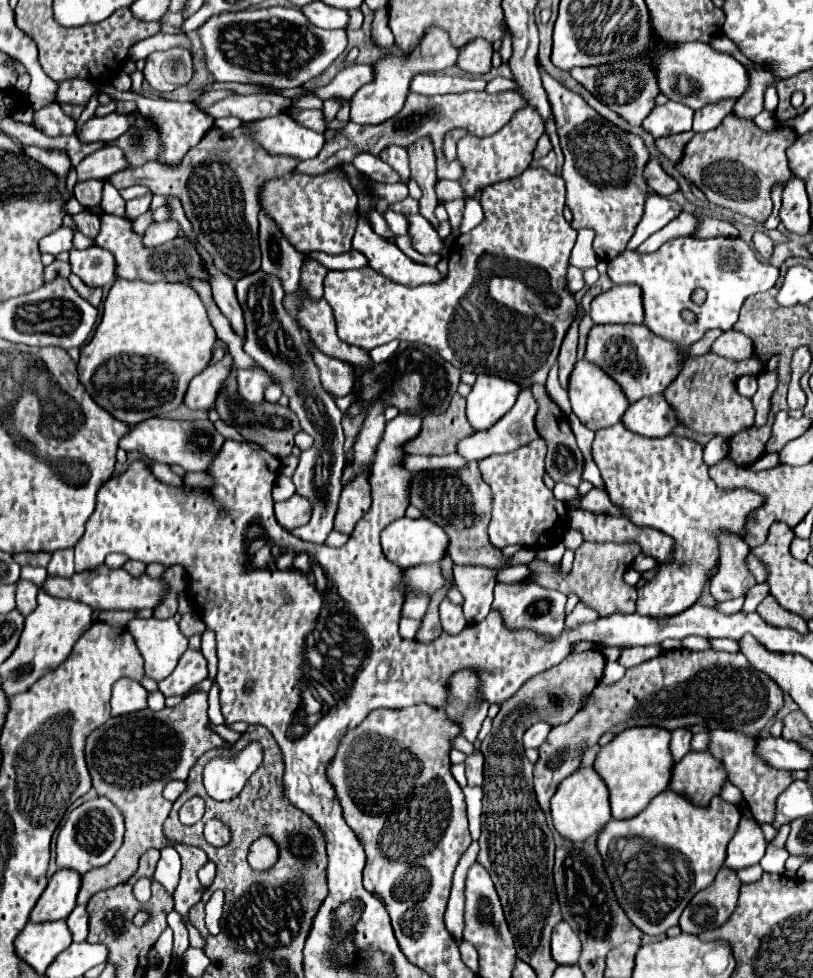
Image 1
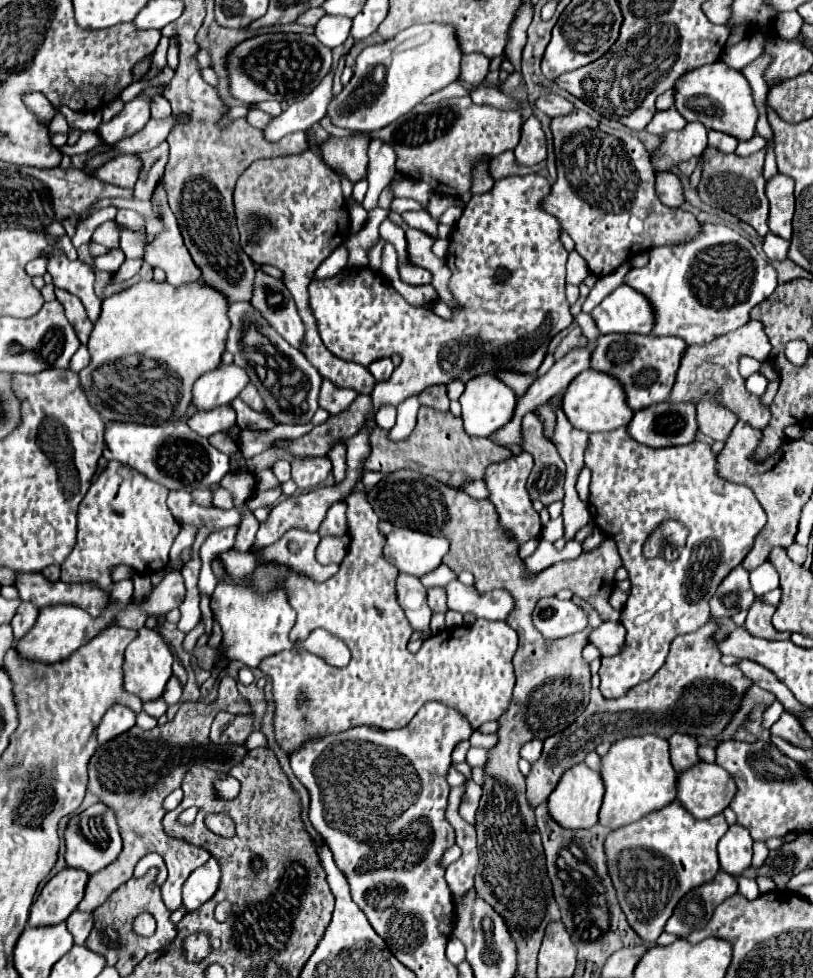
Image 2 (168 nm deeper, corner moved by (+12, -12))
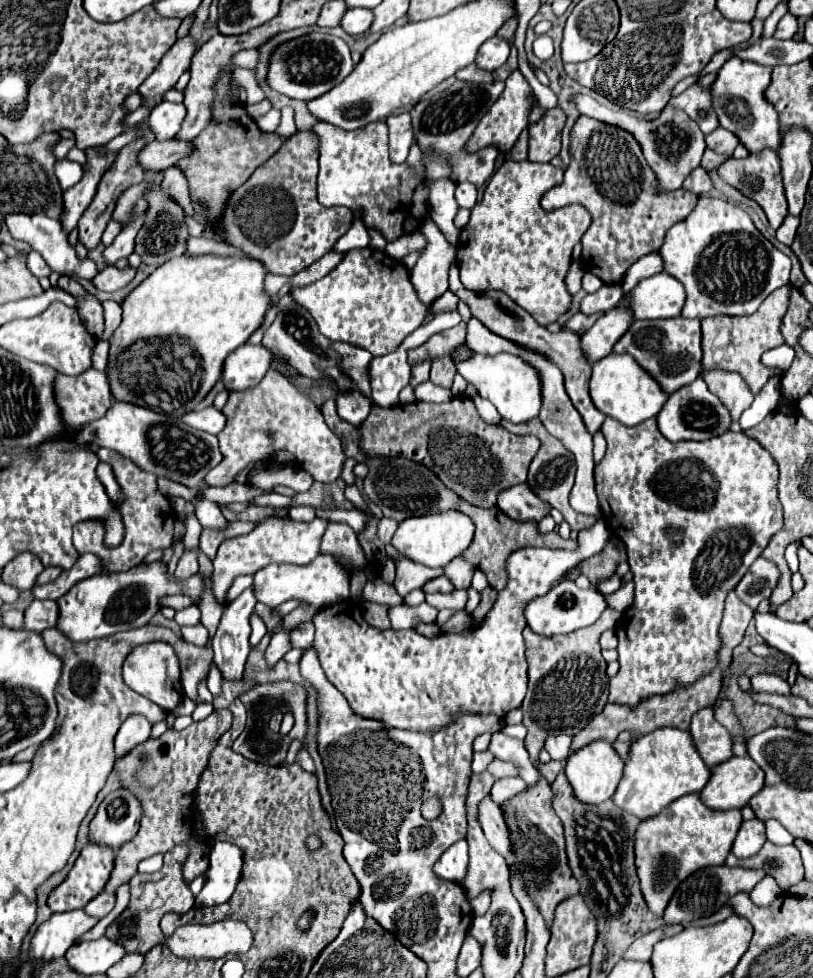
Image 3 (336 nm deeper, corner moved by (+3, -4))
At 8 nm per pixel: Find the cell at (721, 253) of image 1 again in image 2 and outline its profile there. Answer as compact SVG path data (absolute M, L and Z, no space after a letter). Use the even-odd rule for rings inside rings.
M701 222L701 232L681 244L675 246L657 246L649 250L649 264L643 268L631 268L625 276L625 284L643 292L651 304L655 304L655 328L651 334L655 336L679 336L689 346L705 344L723 332L737 330L739 326L749 322L749 312L763 298L771 296L777 288L777 270L773 264L755 250L749 238L735 232L725 224Z

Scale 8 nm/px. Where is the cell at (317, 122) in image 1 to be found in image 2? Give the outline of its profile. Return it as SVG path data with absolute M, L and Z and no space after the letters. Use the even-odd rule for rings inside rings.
M251 108L251 110L249 110L249 114L247 114L247 120L249 120L249 124L251 124L251 126L255 126L255 128L263 130L263 128L267 126L267 122L271 120L271 116L269 116L269 114L265 114L263 110Z

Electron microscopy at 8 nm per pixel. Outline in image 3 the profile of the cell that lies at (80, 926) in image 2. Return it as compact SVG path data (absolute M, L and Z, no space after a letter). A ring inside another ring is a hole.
M100 892L94 900L90 900L88 904L86 904L86 912L90 914L90 916L96 916L98 920L100 918L104 918L112 908L114 908L114 902L116 902L116 896L108 896L106 892Z

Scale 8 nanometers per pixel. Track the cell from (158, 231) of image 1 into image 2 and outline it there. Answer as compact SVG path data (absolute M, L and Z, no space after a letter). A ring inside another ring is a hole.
M125 260L125 262L121 264L121 268L111 276L109 284L121 284L121 282L133 278L133 276L139 272L141 262L143 262L143 260Z

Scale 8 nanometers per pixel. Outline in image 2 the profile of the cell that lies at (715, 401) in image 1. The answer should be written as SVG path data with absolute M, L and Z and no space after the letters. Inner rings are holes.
M749 320L745 326L727 332L723 336L715 336L715 340L711 340L709 344L703 346L689 346L683 360L681 360L681 368L677 372L677 382L675 388L669 396L671 402L687 402L691 400L693 404L697 404L705 394L717 392L719 386L723 386L723 404L727 404L727 408L731 408L731 412L735 412L739 416L739 420L747 420L753 428L763 428L763 422L771 420L771 410L769 406L765 406L761 402L759 396L751 394L745 388L745 378L739 374L739 358L741 356L751 356L757 360L765 360L771 352L771 344L763 332L763 324L759 320Z

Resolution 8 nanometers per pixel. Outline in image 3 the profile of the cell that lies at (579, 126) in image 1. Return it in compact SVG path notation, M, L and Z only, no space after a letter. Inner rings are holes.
M580 116L572 128L570 158L572 162L564 172L564 182L542 196L542 208L552 211L570 204L580 204L590 212L592 224L581 238L582 270L596 274L606 284L622 282L626 270L638 258L656 252L662 246L666 230L684 220L698 204L698 196L686 190L660 192L660 188L656 188L656 174L652 172L652 168L648 168L648 162L644 160L642 148L640 144L636 144L636 138L622 128L592 120L590 116Z

